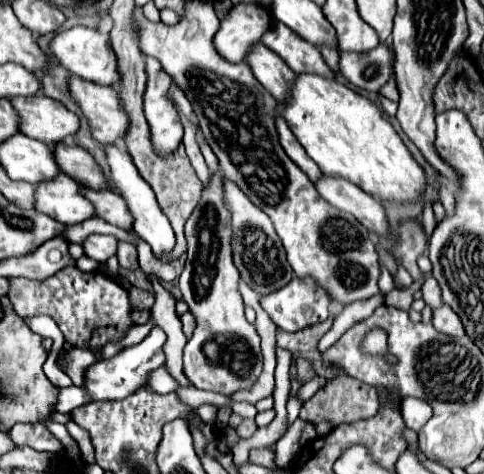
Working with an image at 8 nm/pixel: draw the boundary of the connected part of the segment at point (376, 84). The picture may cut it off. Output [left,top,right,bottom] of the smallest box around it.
[339,39,393,91]

